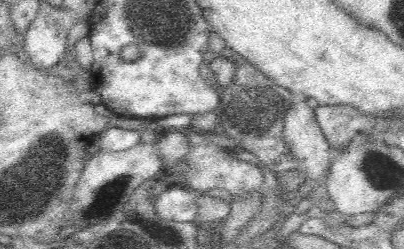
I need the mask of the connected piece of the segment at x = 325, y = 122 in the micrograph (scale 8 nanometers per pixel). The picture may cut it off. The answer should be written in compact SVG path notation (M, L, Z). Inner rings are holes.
M321 105L315 109L315 117L333 149L345 149L359 133L379 129L375 117L361 115L355 107L345 105Z

